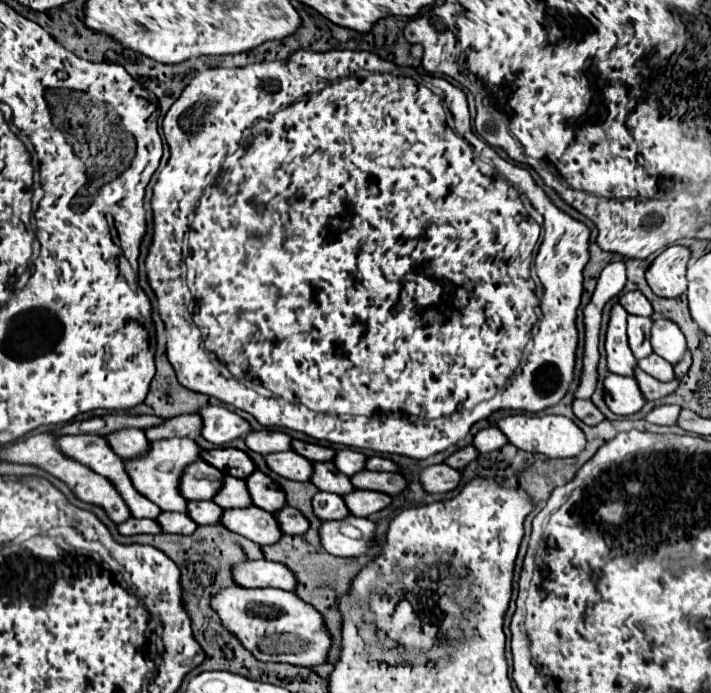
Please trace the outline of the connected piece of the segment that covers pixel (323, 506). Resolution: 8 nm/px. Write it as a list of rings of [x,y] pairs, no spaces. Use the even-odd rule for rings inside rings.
[[[317,491],[313,497],[313,511],[321,521],[331,519],[345,519],[345,515],[351,515],[351,511],[345,507],[345,501],[341,495]]]

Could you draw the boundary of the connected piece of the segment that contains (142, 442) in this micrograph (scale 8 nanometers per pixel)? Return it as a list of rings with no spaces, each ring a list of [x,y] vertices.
[[[121,429],[121,431],[107,435],[107,439],[113,451],[117,451],[117,455],[123,459],[137,459],[151,447],[149,439],[145,437],[141,429]]]

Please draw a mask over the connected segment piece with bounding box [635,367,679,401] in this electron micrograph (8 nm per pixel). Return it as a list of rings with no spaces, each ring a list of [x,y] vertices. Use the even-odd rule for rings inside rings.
[[[637,367],[637,373],[635,373],[635,379],[637,379],[639,389],[643,391],[643,395],[645,395],[645,399],[647,399],[647,401],[661,399],[661,397],[665,397],[665,395],[673,393],[673,391],[679,387],[679,381],[677,381],[677,379],[667,381],[667,383],[661,383],[661,381],[653,379],[651,375],[645,375],[645,371],[641,371],[639,367]]]

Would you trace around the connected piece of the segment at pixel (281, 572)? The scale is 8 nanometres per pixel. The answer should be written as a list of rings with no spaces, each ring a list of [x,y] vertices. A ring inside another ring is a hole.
[[[247,561],[233,567],[233,579],[241,587],[279,587],[287,591],[297,589],[297,577],[291,569],[273,561]]]

